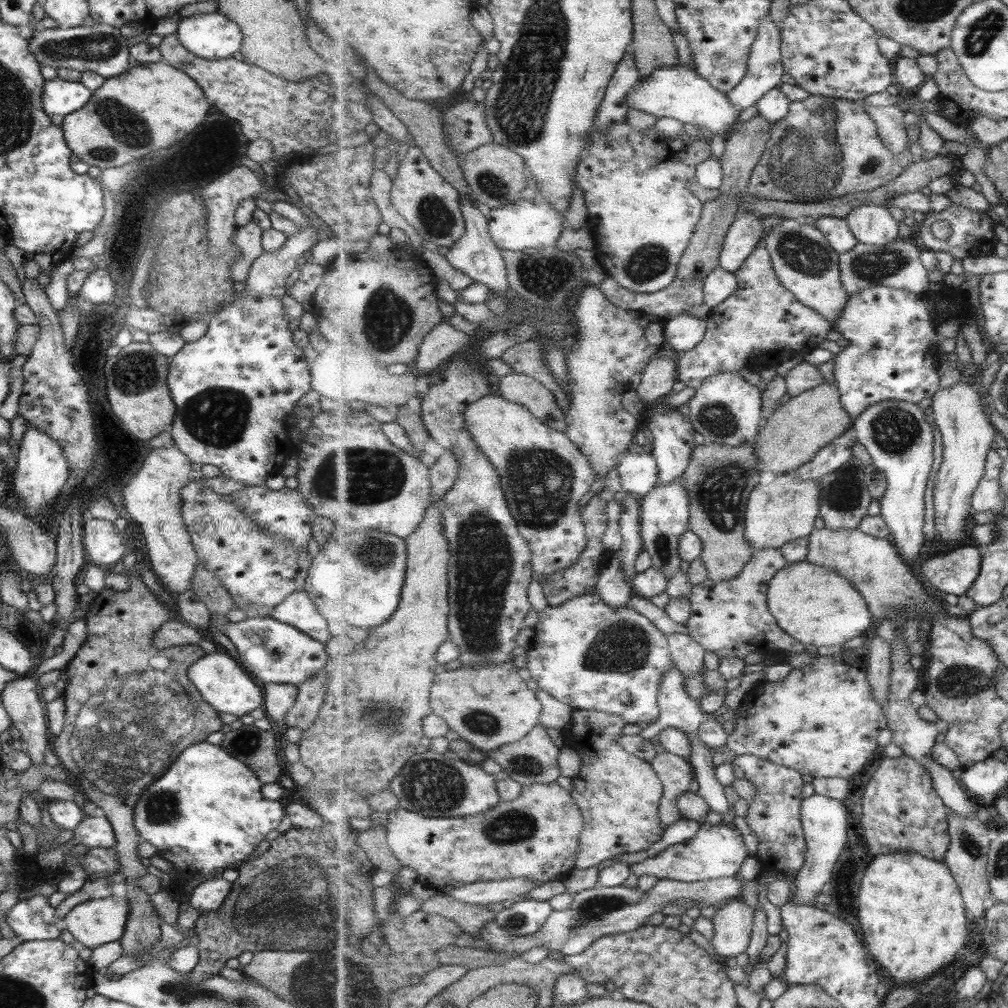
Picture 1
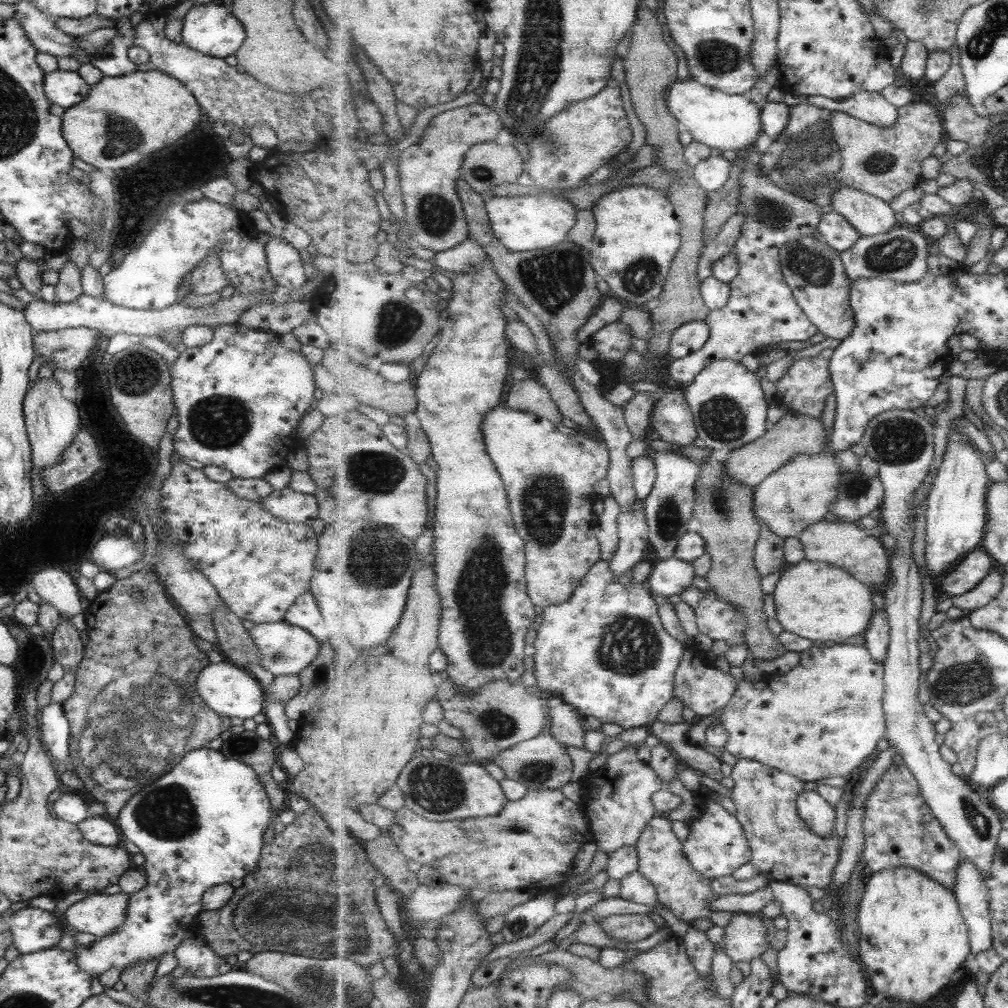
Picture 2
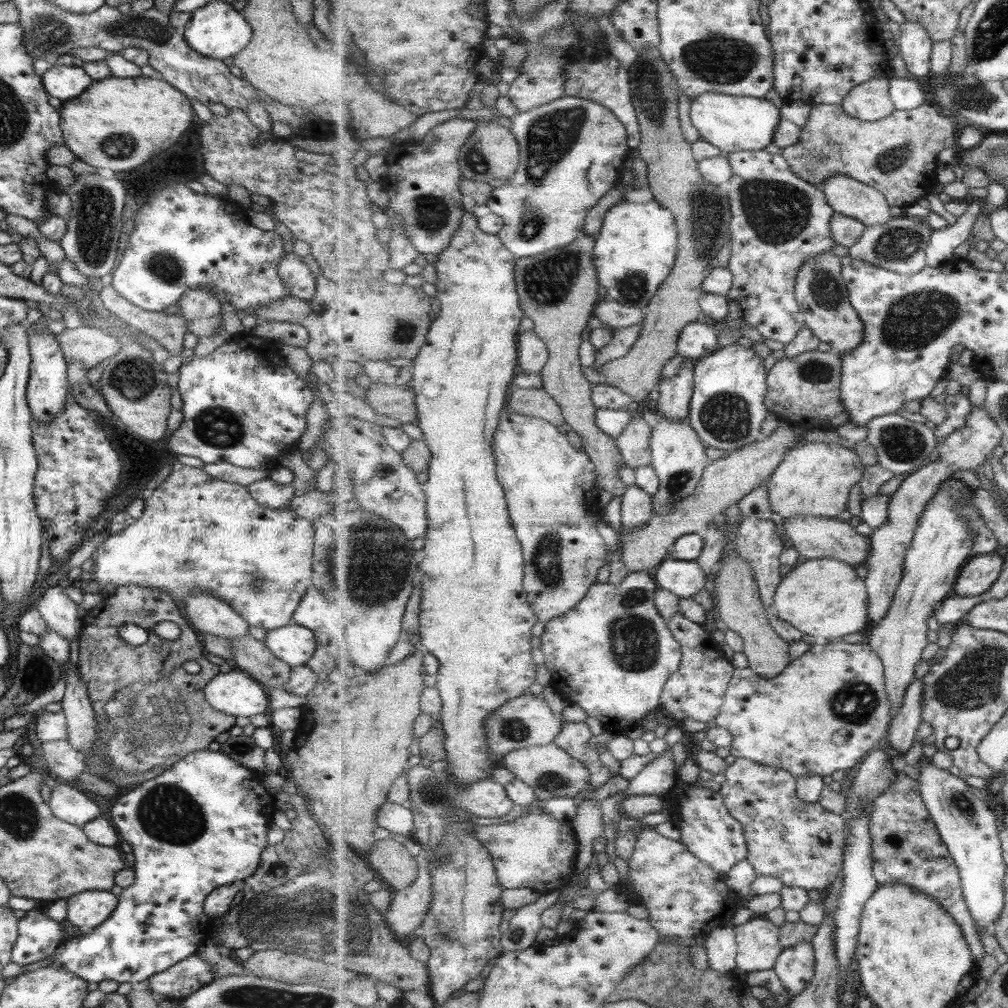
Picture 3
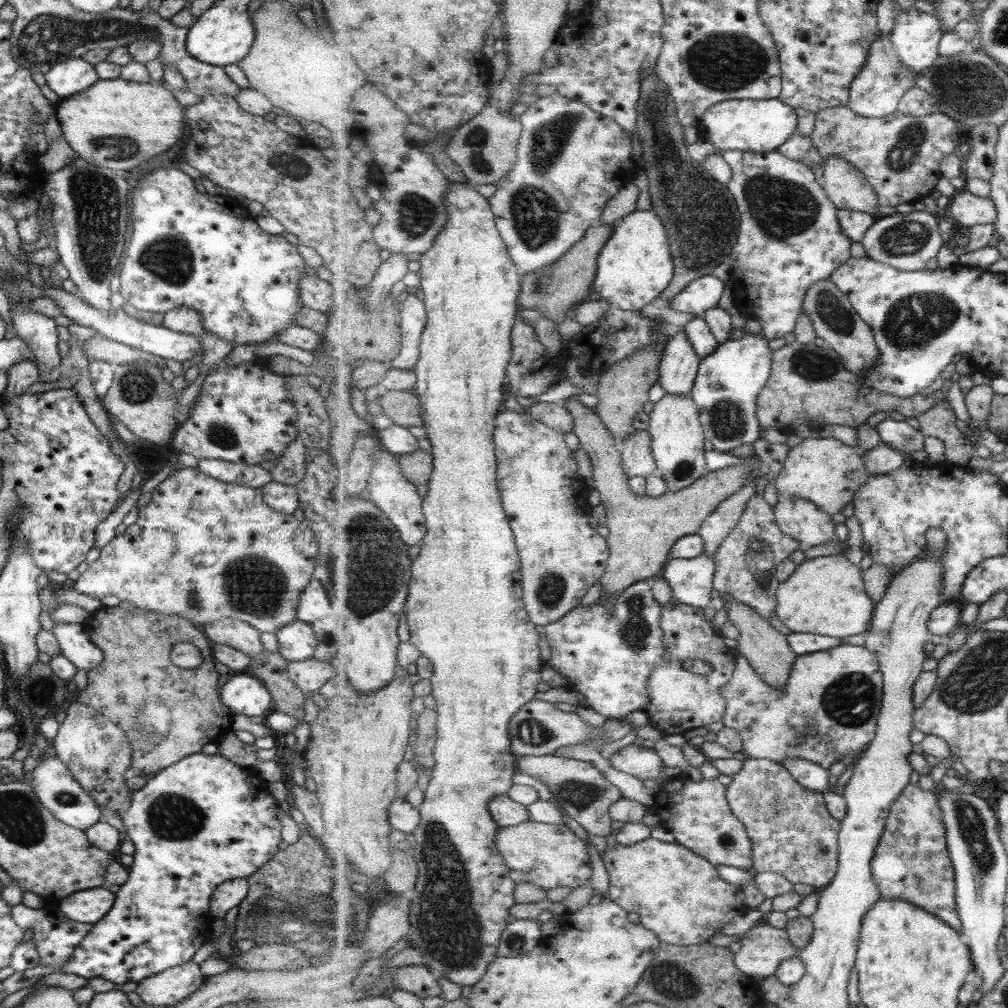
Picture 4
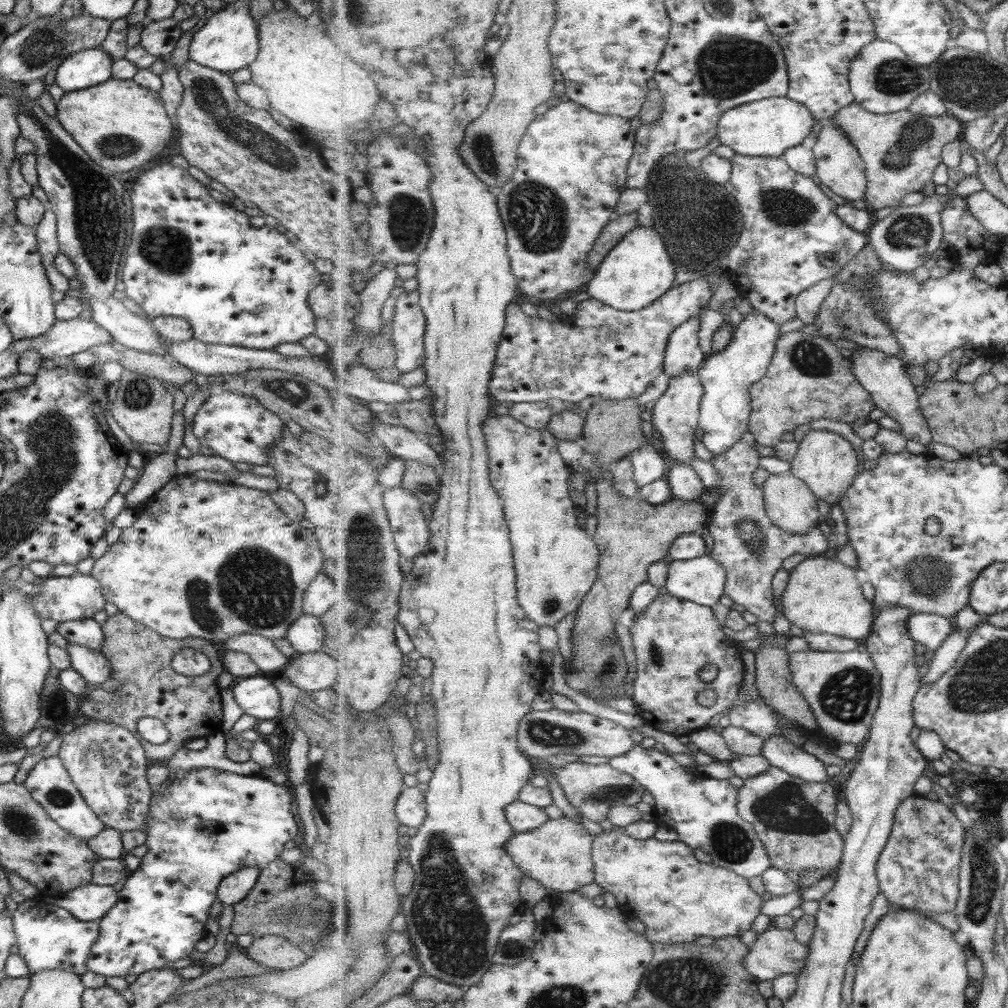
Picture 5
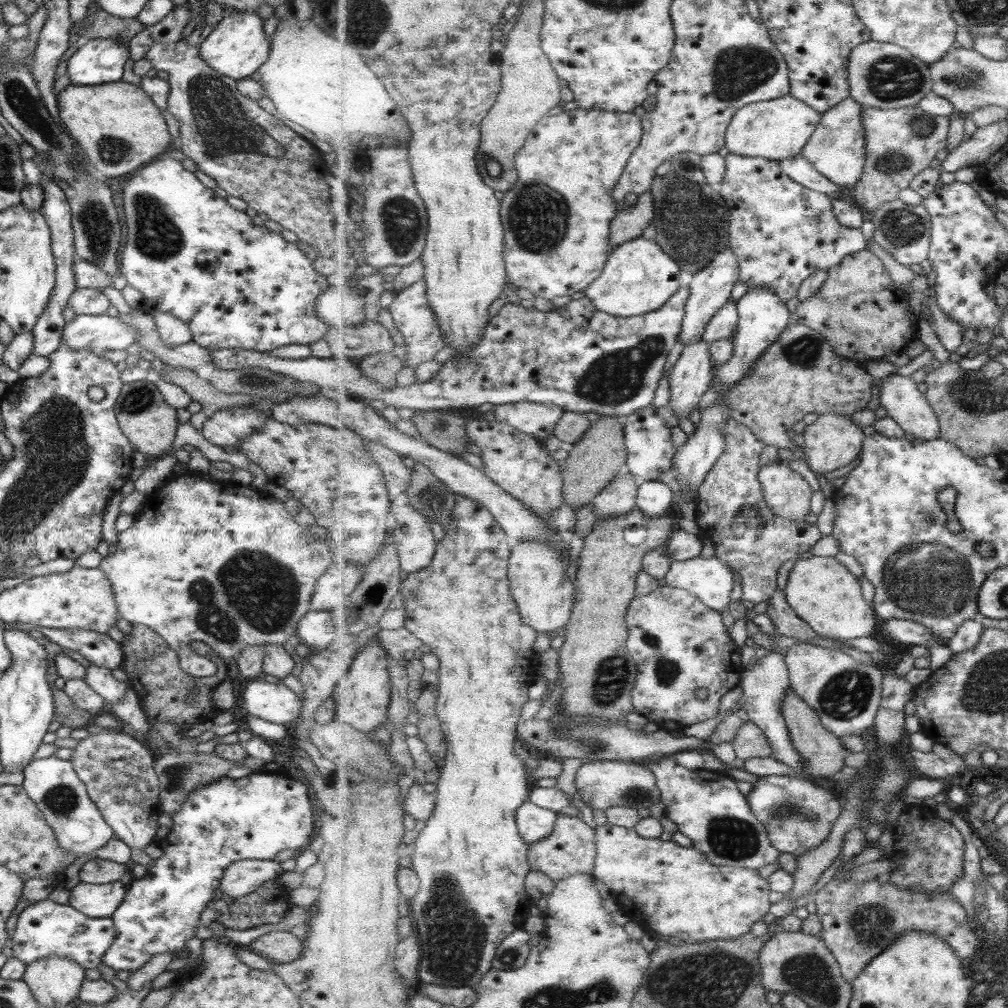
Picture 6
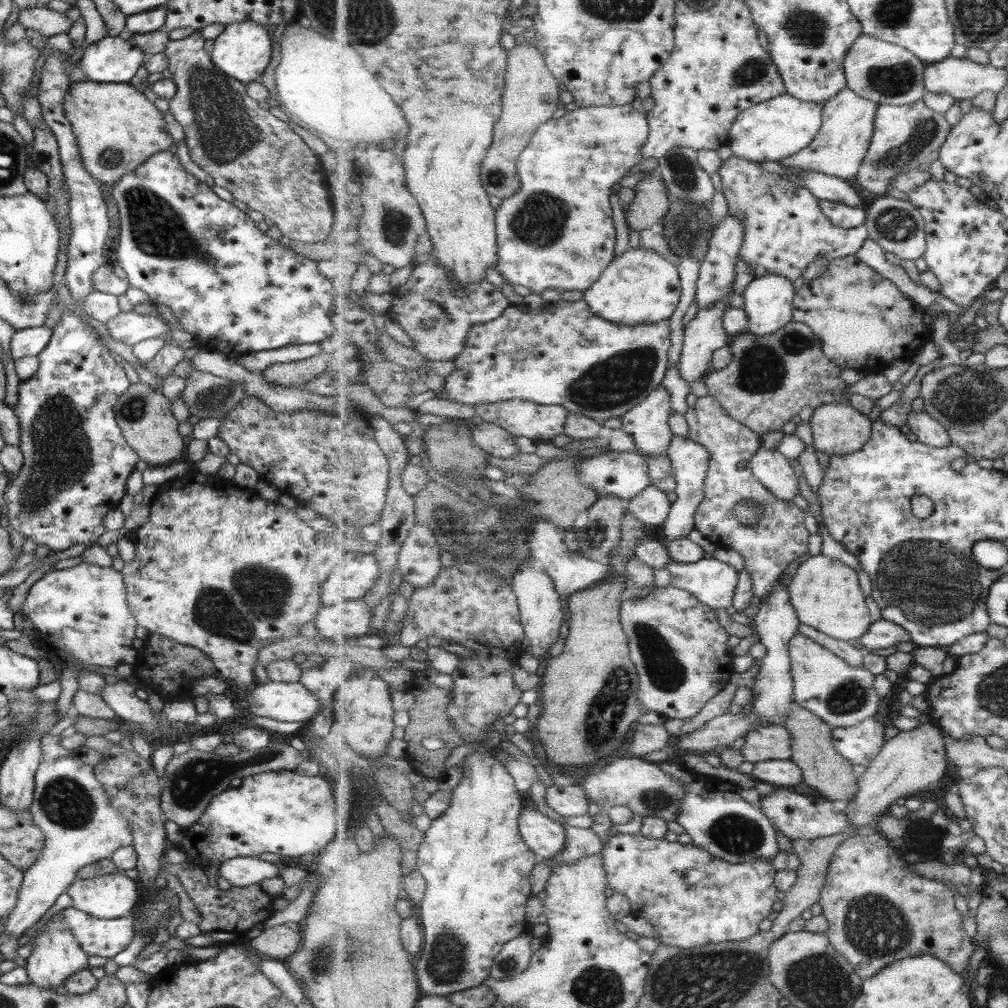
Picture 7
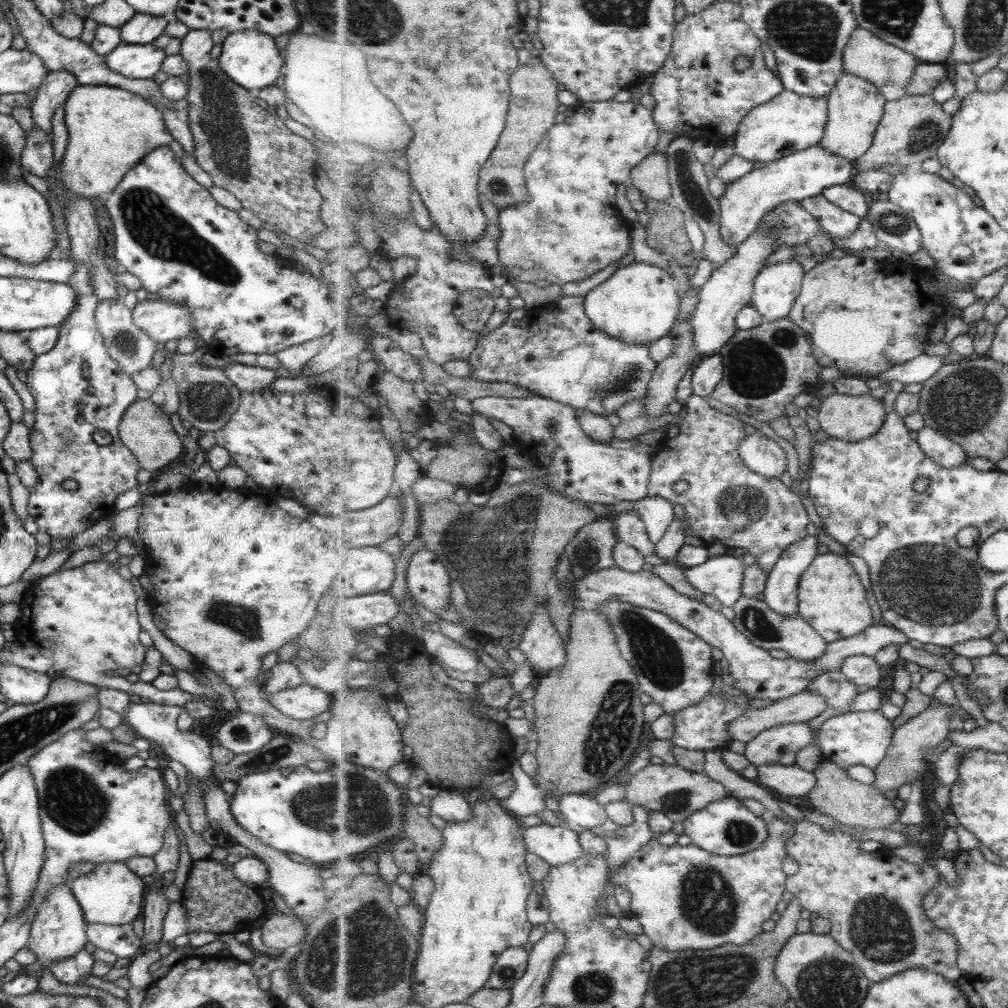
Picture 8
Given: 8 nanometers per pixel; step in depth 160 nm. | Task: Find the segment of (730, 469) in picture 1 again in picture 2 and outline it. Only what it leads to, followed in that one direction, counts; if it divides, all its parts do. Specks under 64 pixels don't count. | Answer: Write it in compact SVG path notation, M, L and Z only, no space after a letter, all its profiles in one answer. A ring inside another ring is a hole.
M716 453L710 454L704 464L702 470L705 470L705 468L709 468L709 470L707 470L707 474L700 474L696 484L698 497L694 506L694 518L700 523L698 533L705 539L706 552L712 558L711 570L705 578L710 583L711 589L720 596L720 599L723 599L723 602L729 602L733 607L737 607L737 610L743 614L743 618L747 620L745 643L748 645L750 653L755 658L763 660L779 658L785 655L788 649L767 628L768 618L765 616L765 610L763 610L765 592L761 590L762 575L759 574L758 567L755 564L756 545L760 539L762 523L754 511L754 497L751 494L751 487L730 479L726 475L726 464Z

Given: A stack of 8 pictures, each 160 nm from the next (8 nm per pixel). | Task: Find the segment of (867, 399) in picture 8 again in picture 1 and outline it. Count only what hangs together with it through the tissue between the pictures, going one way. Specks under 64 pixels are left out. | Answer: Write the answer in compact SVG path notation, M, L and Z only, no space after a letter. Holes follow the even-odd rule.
M794 471L777 475L767 485L759 483L750 494L746 512L746 537L755 551L781 548L788 542L808 537L820 516L820 494L818 480L801 480Z

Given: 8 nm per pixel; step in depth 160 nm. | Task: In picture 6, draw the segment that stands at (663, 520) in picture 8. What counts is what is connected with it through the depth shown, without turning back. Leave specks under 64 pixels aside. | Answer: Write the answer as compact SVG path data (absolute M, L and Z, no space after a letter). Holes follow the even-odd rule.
M660 481L644 482L638 490L636 507L651 518L673 513L673 490Z

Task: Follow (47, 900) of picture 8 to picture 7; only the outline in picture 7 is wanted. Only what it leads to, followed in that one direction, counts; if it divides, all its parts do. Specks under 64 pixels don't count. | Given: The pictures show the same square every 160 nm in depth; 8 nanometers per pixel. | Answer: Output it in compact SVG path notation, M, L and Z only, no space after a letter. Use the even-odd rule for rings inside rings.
M58 912L54 914L33 937L31 954L25 959L24 969L28 981L40 990L51 991L53 986L64 986L64 982L76 972L88 968L87 955L81 950L73 935L66 930L66 926L60 922Z

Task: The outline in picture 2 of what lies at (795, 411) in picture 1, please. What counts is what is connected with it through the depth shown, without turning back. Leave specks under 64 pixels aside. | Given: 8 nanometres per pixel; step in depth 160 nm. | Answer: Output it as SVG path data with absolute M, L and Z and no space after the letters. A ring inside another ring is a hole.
M790 411L783 415L779 421L769 425L768 431L757 441L734 450L724 461L726 464L726 475L737 481L757 488L769 475L777 472L786 464L790 464L798 454L810 454L815 456L821 453L825 446L825 426L821 417L803 415Z

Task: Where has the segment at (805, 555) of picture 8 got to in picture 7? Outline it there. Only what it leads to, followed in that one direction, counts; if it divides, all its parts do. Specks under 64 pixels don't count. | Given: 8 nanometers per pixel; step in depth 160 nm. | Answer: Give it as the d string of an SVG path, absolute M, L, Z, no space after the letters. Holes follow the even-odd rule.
M779 584L774 586L763 604L759 606L759 616L755 618L755 629L759 631L759 642L766 647L766 655L759 665L759 672L756 676L752 696L753 700L750 709L760 714L762 724L782 724L782 718L790 712L794 702L794 680L792 676L792 658L789 654L789 641L797 635L801 620L791 605L789 585Z

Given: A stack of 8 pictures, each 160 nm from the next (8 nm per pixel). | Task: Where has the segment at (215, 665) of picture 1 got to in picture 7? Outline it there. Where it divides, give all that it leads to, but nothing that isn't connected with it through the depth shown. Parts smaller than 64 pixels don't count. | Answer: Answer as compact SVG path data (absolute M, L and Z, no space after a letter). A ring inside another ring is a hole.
M299 682L254 684L248 692L251 716L265 716L279 722L308 723L320 706L315 696Z

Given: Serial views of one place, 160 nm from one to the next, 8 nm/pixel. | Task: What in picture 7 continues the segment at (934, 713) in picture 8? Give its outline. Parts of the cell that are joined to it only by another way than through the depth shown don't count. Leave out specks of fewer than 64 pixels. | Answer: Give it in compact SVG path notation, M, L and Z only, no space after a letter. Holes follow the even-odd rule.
M928 722L921 723L910 731L900 731L887 741L865 772L858 775L859 790L854 794L852 803L842 807L843 813L866 831L883 812L888 811L887 806L897 798L925 790L945 778L947 763L944 733L940 727Z

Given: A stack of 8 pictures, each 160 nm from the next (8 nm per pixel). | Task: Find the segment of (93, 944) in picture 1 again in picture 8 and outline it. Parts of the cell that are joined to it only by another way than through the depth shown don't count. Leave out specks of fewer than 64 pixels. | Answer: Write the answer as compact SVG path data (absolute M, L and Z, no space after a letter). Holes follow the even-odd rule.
M122 862L99 863L87 874L70 882L71 895L78 902L84 921L89 924L122 925L139 914L147 886Z

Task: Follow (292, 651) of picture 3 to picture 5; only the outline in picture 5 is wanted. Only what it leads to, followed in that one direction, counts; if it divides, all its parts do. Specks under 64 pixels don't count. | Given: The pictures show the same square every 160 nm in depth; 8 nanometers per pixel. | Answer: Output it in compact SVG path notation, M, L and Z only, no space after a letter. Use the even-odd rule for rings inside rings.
M301 615L289 625L285 639L289 641L296 656L317 653L325 646L325 631L317 617Z

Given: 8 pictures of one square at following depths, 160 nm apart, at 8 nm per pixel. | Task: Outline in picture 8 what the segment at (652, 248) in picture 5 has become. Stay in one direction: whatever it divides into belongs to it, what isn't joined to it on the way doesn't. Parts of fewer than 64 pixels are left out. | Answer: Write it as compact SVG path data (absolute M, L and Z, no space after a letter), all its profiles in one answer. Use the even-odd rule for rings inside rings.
M635 262L618 270L587 293L584 306L593 326L630 345L649 345L669 335L676 327L682 300L674 279L663 268Z

